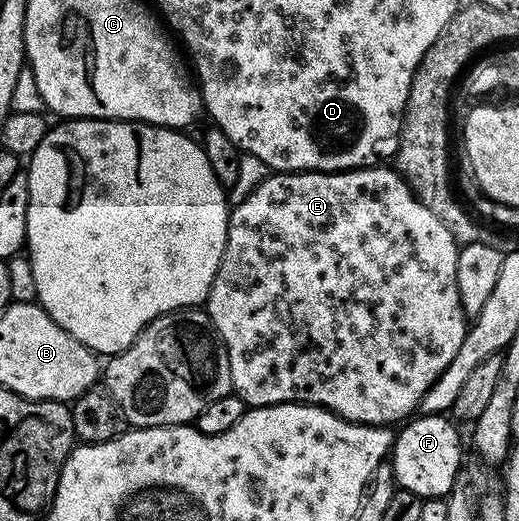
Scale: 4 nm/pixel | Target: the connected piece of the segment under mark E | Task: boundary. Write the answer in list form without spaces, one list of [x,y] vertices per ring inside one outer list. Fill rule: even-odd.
[[[376,165],[354,171],[271,173],[252,189],[245,201],[230,208],[227,244],[211,292],[206,297],[205,310],[227,350],[234,394],[248,408],[272,407],[278,403],[310,403],[312,407],[325,407],[351,423],[368,423],[371,427],[395,425],[406,420],[412,414],[411,410],[414,412],[418,408],[423,394],[433,381],[437,381],[449,361],[457,357],[469,326],[457,289],[460,244],[451,236],[451,230],[415,198],[411,186],[398,170],[388,167]]]

